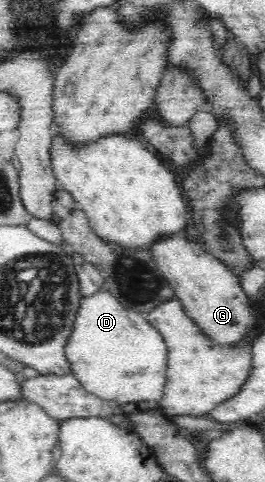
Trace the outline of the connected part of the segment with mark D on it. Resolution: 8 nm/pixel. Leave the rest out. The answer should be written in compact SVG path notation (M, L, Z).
M99 290L81 300L65 347L72 373L87 392L135 406L132 413L157 408L166 382L168 346L143 314L124 307L111 292Z

